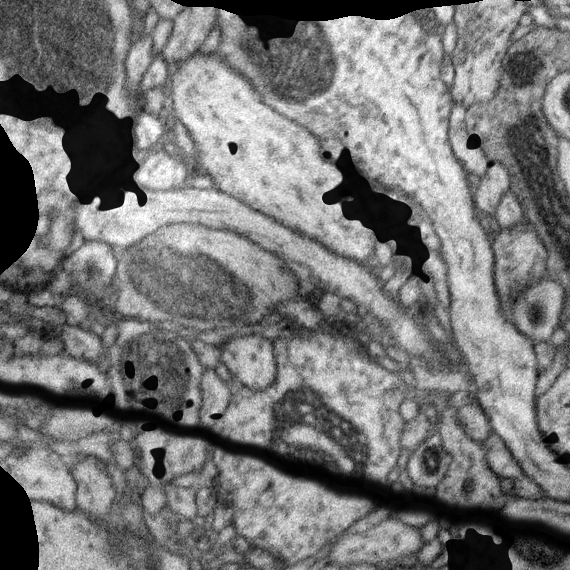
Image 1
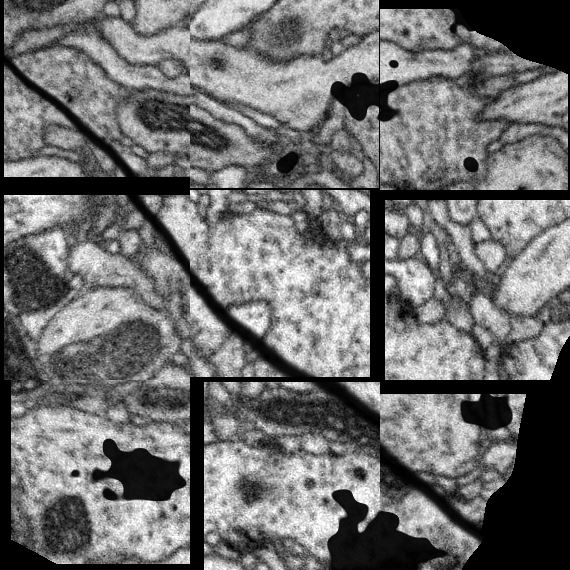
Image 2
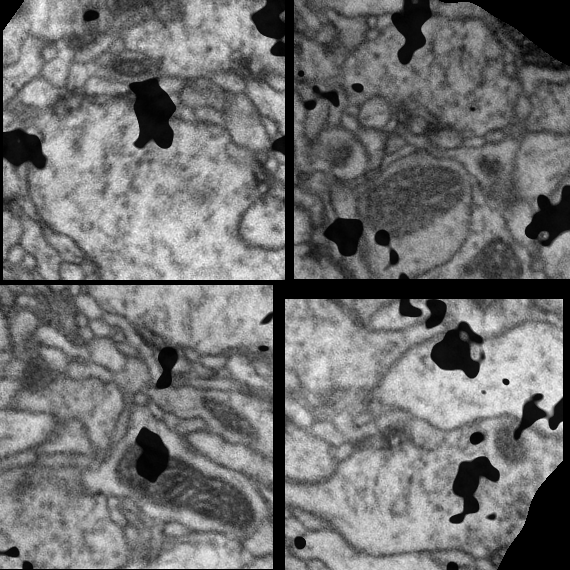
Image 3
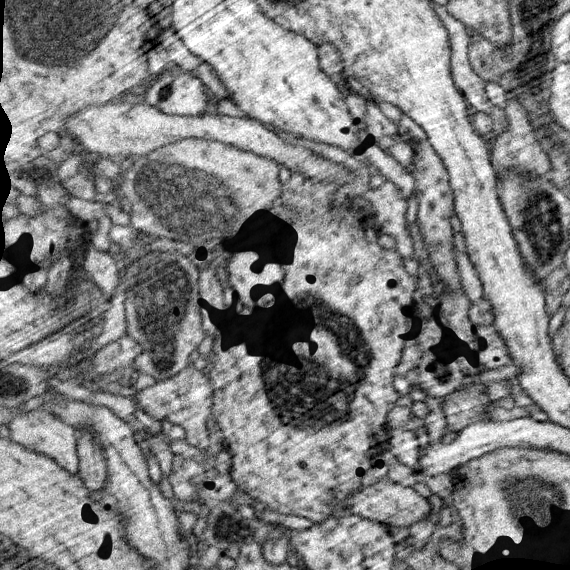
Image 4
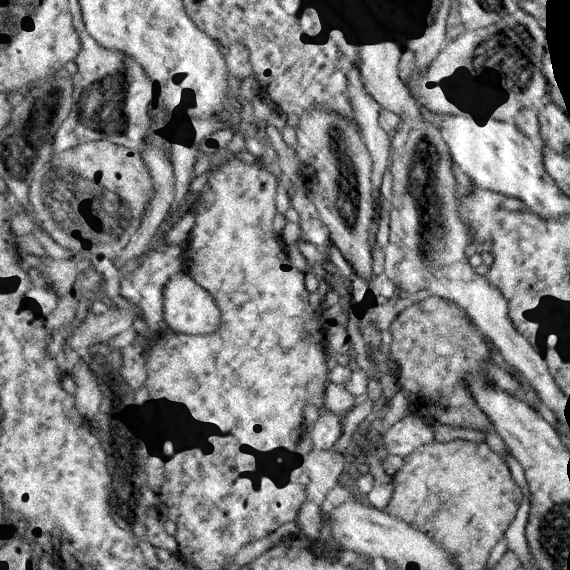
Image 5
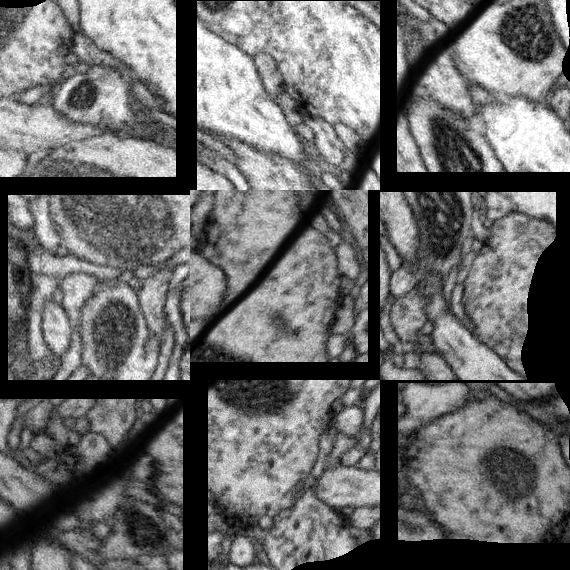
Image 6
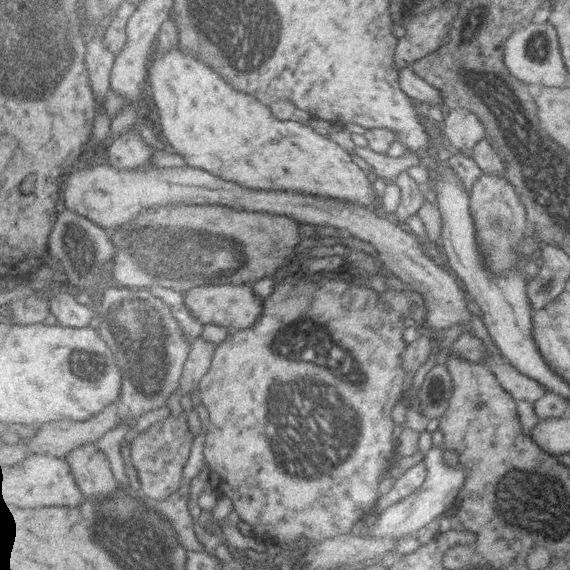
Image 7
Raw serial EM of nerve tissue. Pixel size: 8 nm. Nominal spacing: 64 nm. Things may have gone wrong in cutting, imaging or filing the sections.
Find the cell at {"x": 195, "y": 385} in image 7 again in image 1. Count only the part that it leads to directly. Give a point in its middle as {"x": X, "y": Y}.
{"x": 217, "y": 396}

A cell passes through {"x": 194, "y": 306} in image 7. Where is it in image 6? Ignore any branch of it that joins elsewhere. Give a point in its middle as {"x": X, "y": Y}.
{"x": 197, "y": 290}

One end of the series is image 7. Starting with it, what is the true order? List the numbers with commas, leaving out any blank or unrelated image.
7, 1, 4, 6, 3, 5, 2

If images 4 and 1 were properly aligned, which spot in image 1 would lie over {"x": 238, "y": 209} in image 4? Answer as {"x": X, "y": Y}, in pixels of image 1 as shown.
{"x": 231, "y": 294}

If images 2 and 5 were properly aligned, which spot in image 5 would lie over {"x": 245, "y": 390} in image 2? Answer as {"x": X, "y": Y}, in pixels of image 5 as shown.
{"x": 104, "y": 317}

